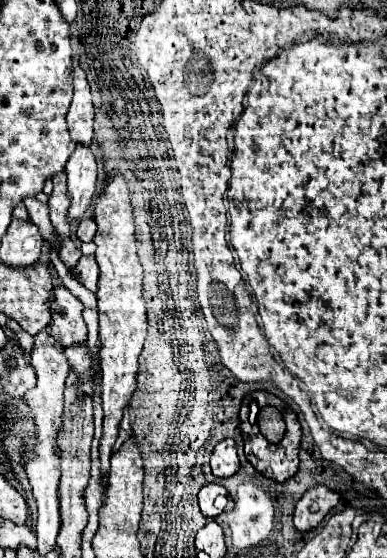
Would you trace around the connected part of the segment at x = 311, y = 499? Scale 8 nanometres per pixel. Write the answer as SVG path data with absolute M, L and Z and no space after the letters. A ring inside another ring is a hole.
M324 485L308 489L296 503L294 527L298 531L314 529L338 501L340 501L340 495L336 491L330 491Z

